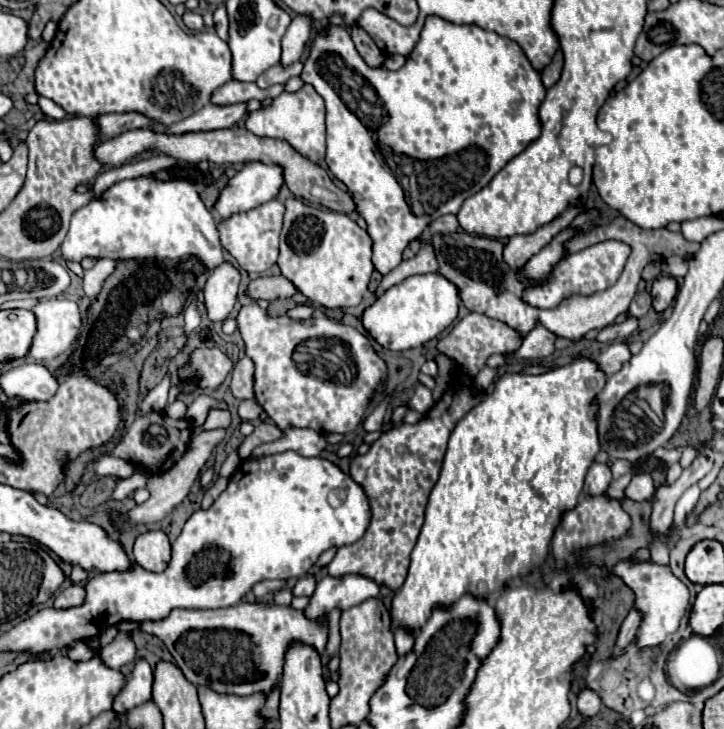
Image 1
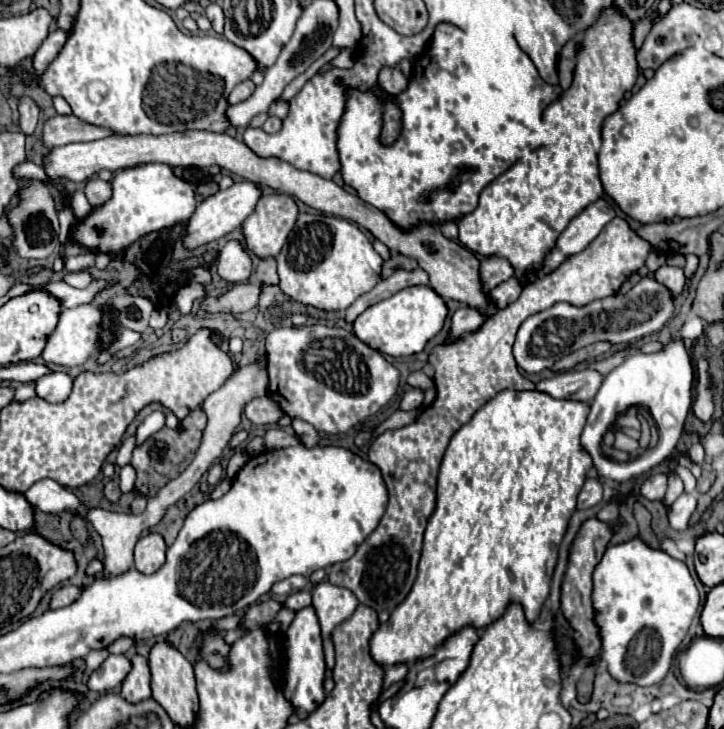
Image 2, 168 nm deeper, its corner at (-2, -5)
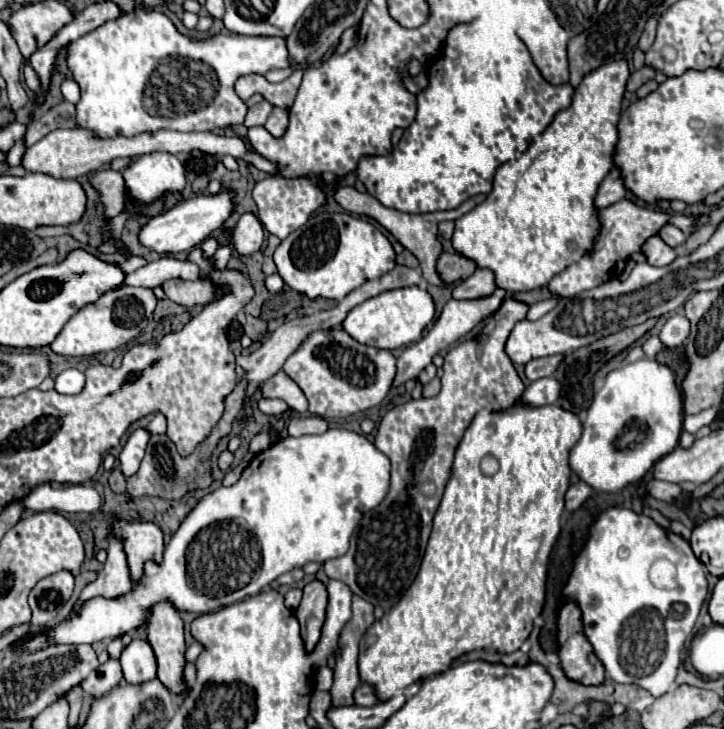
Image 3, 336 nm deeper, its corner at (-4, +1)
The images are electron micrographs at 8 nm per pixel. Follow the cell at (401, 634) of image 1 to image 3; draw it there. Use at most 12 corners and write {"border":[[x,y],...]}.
{"border":[[362,683],[354,701],[360,707],[380,703],[376,689],[370,683]]}

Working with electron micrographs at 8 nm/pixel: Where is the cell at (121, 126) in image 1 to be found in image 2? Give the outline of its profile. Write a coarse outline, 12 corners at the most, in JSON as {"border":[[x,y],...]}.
{"border":[[54,115],[42,127],[42,145],[94,141],[114,135],[76,115]]}

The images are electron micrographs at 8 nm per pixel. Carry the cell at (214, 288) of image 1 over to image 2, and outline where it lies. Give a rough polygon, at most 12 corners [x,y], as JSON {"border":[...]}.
{"border":[[236,239],[218,257],[218,273],[228,283],[248,279],[252,255]]}

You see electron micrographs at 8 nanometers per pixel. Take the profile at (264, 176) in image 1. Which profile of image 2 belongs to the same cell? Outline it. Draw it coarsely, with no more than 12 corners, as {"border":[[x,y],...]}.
{"border":[[234,183],[196,205],[182,247],[192,251],[238,229],[260,189]]}

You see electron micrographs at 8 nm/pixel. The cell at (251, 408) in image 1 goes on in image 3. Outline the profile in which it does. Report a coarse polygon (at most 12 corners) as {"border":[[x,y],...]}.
{"border":[[258,399],[258,409],[266,415],[282,415],[288,405],[282,399]]}

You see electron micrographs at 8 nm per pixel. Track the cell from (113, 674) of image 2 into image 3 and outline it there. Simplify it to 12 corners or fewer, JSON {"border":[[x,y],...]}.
{"border":[[110,657],[80,685],[102,697],[122,681],[120,661]]}

